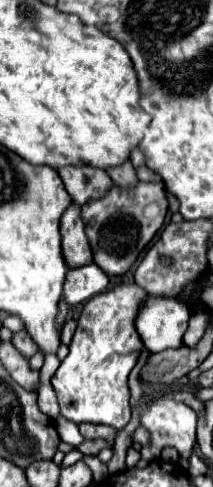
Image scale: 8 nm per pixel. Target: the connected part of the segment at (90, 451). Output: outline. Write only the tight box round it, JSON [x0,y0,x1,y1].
[76,440,106,456]

